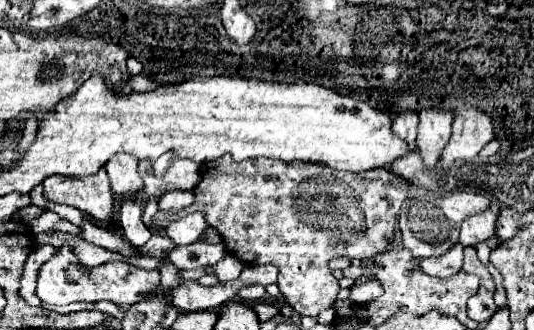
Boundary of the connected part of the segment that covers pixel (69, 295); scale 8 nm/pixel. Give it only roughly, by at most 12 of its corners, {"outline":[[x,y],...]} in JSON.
{"outline":[[71,247],[39,273],[47,305],[109,299],[131,307],[161,277],[127,263],[81,273]]}

